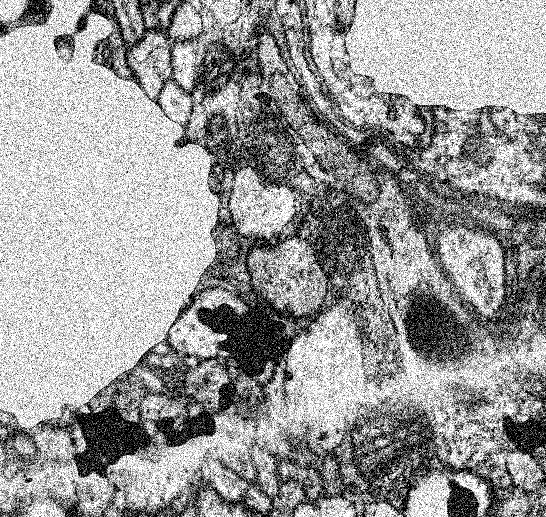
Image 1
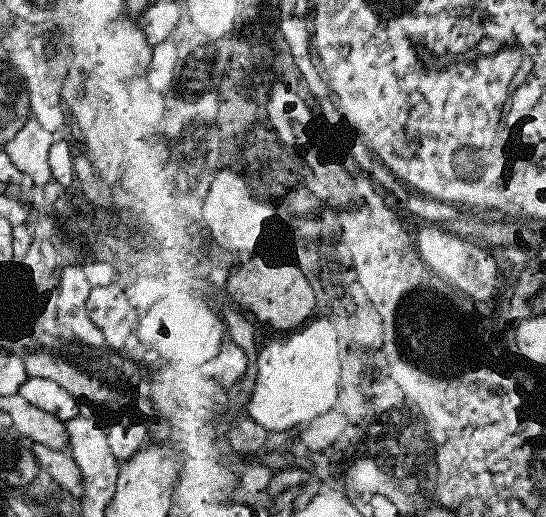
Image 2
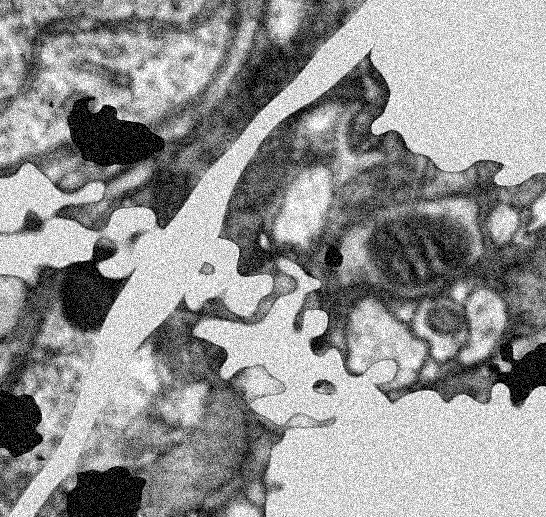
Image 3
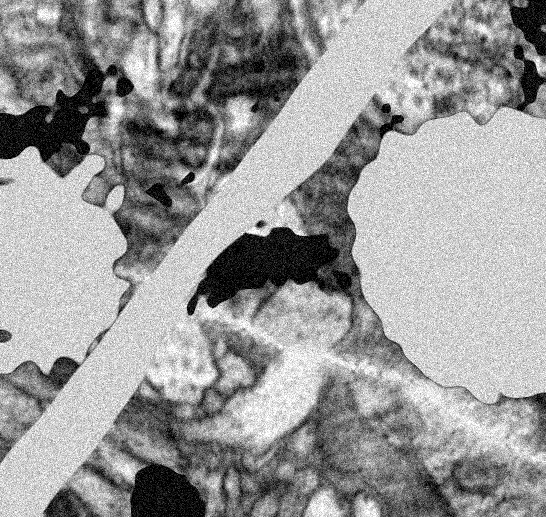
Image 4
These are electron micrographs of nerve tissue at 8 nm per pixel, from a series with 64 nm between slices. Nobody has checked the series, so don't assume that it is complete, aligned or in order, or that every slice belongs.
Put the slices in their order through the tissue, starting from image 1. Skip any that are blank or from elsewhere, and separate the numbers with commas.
1, 2, 4, 3

